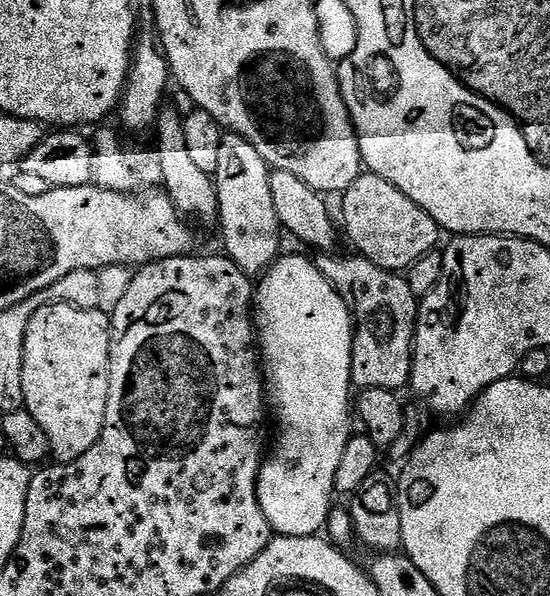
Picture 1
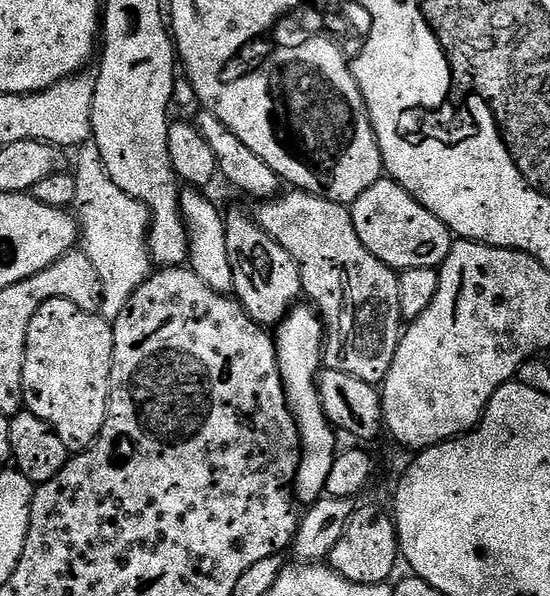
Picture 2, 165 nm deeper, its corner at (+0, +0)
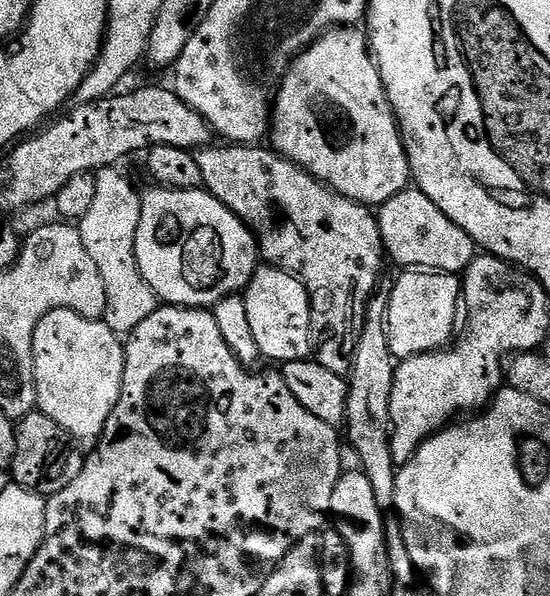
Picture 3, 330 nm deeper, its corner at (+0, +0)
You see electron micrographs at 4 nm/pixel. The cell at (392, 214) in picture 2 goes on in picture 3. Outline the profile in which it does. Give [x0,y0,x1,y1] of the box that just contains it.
[378,186,478,274]

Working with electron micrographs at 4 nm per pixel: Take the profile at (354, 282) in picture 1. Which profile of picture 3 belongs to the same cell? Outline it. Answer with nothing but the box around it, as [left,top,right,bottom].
[195,146,382,377]

